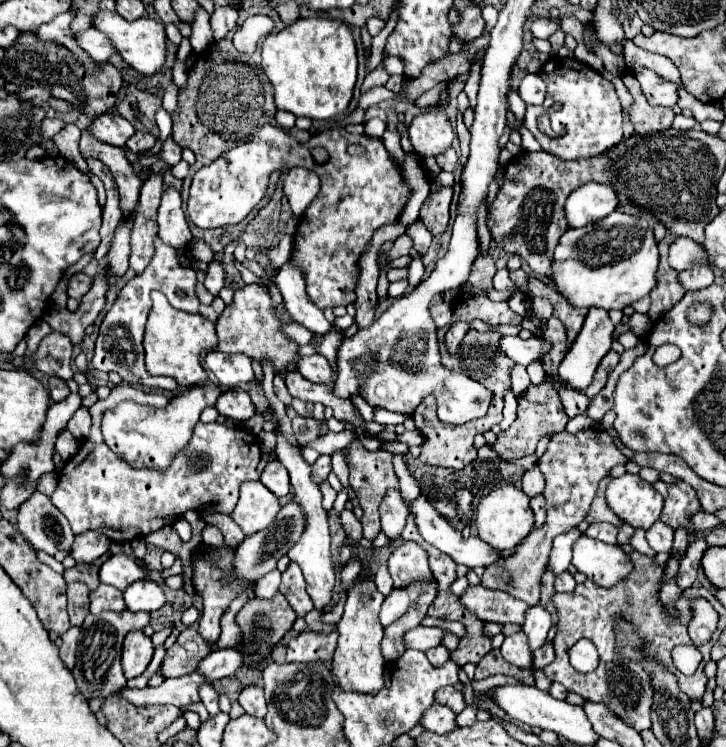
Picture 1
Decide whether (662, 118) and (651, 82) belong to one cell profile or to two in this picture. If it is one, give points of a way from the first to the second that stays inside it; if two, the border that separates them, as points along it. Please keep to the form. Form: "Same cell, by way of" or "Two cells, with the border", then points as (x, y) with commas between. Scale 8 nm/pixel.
Two cells, with the border (633, 71), (633, 75), (638, 79), (641, 91), (644, 93), (648, 104), (672, 107)

